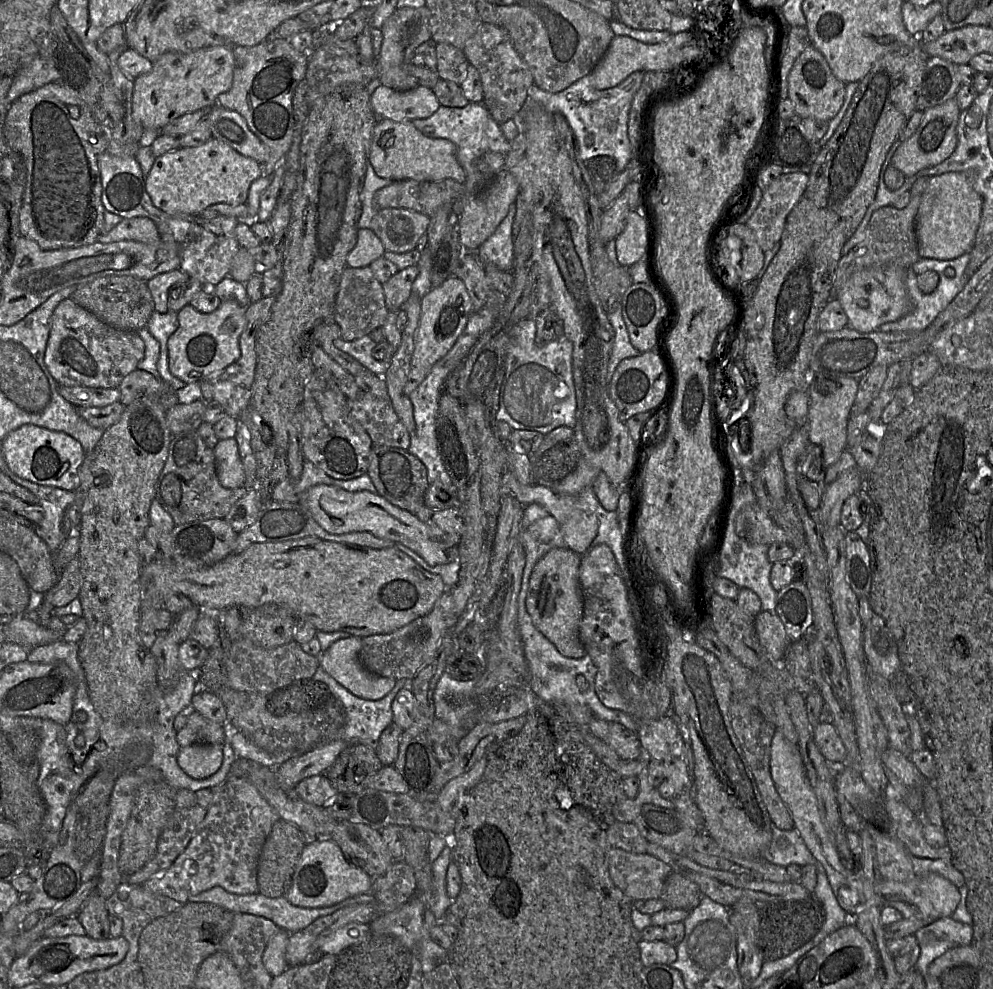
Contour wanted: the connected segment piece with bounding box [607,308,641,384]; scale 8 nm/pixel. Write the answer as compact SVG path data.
M619 308L612 313L608 313L607 317L615 333L607 369L607 380L610 384L612 375L618 364L623 359L639 356L641 352L634 348L630 342L629 334L622 316L622 309Z

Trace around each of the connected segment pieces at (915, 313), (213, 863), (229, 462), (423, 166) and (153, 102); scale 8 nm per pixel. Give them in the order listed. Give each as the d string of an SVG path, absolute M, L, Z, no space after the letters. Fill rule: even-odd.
M965 253L951 260L938 260L920 257L917 262L907 268L906 287L911 304L910 312L896 321L882 324L877 330L884 332L908 331L908 329L912 327L917 328L919 326L923 327L924 331L965 287L968 281L965 271L969 260L970 253ZM929 270L938 273L939 283L933 292L925 294L917 285L917 275Z
M229 777L211 788L212 799L202 822L197 826L189 844L175 862L163 873L145 881L149 891L168 896L182 904L202 891L221 886L235 894L258 892L257 868L259 857L273 824L280 819L276 810L261 796L256 787L243 777Z
M235 438L218 441L214 448L216 473L222 486L233 489L243 487L245 472Z
M378 119L373 130L369 161L379 177L393 181L436 182L453 179L464 183L466 179L465 170L456 158L455 144L447 139L425 136L412 121L395 122L389 119Z
M211 46L189 53L166 52L153 62L152 70L134 79L132 116L144 129L160 130L186 113L210 109L220 94L228 92L233 83L234 46Z

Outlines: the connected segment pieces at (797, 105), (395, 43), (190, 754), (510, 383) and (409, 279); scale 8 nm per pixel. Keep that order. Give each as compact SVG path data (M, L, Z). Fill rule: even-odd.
M812 44L796 59L788 76L788 98L793 102L796 116L830 121L839 112L845 98L846 84L833 74L824 55Z
M425 5L419 8L396 8L385 20L380 28L383 35L382 46L376 58L377 78L381 85L402 92L419 85L417 80L408 73L408 65L415 56L416 48L431 39L429 21L430 10Z
M192 744L180 747L177 761L189 777L203 780L213 775L221 766L222 744Z
M527 317L508 330L505 376L495 419L508 423L514 430L533 430L543 435L560 426L574 428L573 344L568 339L560 339L539 347L535 344L535 334L534 317Z
M418 266L399 270L383 285L387 309L398 312L412 294L412 285L418 275Z

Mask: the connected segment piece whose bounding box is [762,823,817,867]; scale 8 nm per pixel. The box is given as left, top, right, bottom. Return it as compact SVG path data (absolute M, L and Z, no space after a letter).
M772 823L771 829L772 840L762 853L763 858L782 867L790 864L800 867L817 864L795 826L790 830L782 830Z

